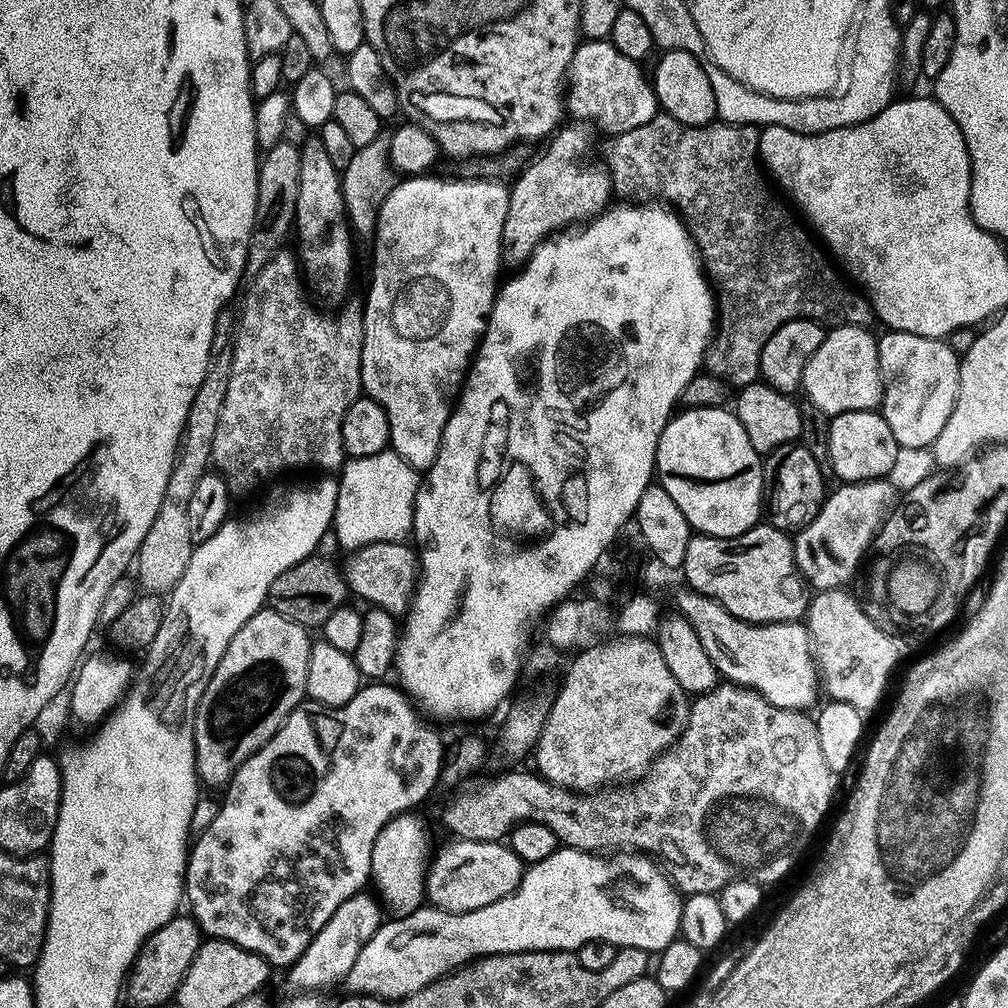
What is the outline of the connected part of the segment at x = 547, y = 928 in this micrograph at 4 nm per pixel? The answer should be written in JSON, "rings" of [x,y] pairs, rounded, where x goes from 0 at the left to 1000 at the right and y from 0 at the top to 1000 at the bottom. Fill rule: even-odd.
{"rings":[[[556,839],[552,845],[545,848],[540,854],[529,856],[526,861],[526,873],[528,875],[523,879],[517,877],[512,881],[511,885],[503,888],[502,891],[495,892],[493,895],[485,897],[485,899],[475,900],[474,903],[464,905],[446,905],[440,904],[438,901],[432,901],[426,897],[420,897],[418,900],[409,905],[409,907],[397,911],[387,911],[375,920],[372,925],[364,930],[358,937],[357,942],[351,952],[351,956],[337,956],[335,952],[325,952],[313,958],[313,962],[310,962],[310,972],[317,972],[319,974],[319,986],[330,983],[331,978],[335,977],[342,969],[340,982],[342,987],[369,987],[374,990],[382,991],[386,994],[395,994],[414,982],[422,980],[423,977],[431,972],[437,971],[450,957],[459,958],[467,955],[472,949],[486,947],[500,947],[502,945],[516,944],[544,944],[544,943],[572,943],[579,939],[580,937],[585,937],[593,933],[599,933],[603,937],[610,937],[612,941],[617,940],[632,940],[644,946],[655,946],[659,940],[665,938],[667,934],[671,933],[676,928],[675,912],[678,914],[681,909],[681,897],[671,886],[671,881],[667,877],[663,877],[663,873],[659,870],[659,865],[651,857],[646,857],[642,853],[644,851],[639,847],[607,847],[599,848],[592,847],[590,844],[578,845],[575,841],[561,841]]]}

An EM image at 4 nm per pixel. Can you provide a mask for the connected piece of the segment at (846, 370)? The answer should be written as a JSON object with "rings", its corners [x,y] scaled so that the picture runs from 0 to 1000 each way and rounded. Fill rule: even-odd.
{"rings":[[[835,321],[826,324],[818,332],[815,343],[804,355],[798,368],[797,388],[802,388],[806,401],[813,409],[818,409],[818,414],[824,415],[836,409],[853,407],[863,409],[874,404],[877,395],[877,370],[873,368],[873,343],[870,334],[861,330],[860,324],[852,321]]]}

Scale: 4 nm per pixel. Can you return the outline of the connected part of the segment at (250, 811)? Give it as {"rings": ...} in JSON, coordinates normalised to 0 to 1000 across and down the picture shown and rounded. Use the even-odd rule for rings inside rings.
{"rings":[[[365,677],[358,682],[357,686],[351,688],[351,692],[347,692],[347,696],[342,698],[334,698],[332,700],[322,700],[316,696],[306,696],[308,698],[298,698],[286,711],[282,714],[282,719],[263,736],[259,742],[255,741],[251,745],[249,750],[244,751],[242,755],[235,760],[234,767],[230,769],[230,773],[226,775],[224,779],[224,785],[226,787],[222,790],[222,799],[214,806],[214,811],[206,817],[206,822],[199,827],[198,830],[193,830],[192,836],[189,838],[187,847],[187,859],[183,867],[183,884],[185,886],[186,896],[190,896],[190,902],[188,902],[189,908],[192,910],[195,917],[198,919],[199,926],[203,930],[213,931],[216,933],[226,933],[229,937],[235,937],[238,940],[248,942],[252,946],[256,946],[260,951],[266,953],[267,957],[274,958],[274,956],[286,956],[286,958],[293,957],[293,954],[305,942],[308,938],[310,932],[319,923],[319,919],[322,919],[323,915],[327,914],[328,908],[331,907],[331,903],[335,902],[335,899],[339,898],[339,895],[343,895],[345,891],[351,888],[353,885],[358,884],[364,878],[367,873],[368,867],[368,848],[371,842],[372,832],[375,831],[376,824],[389,812],[396,806],[403,806],[412,803],[413,798],[417,798],[425,790],[425,785],[433,778],[433,773],[437,770],[437,761],[440,758],[440,738],[437,735],[437,730],[424,718],[424,713],[418,712],[410,703],[407,701],[407,695],[400,686],[396,682],[383,679],[385,677]]]}

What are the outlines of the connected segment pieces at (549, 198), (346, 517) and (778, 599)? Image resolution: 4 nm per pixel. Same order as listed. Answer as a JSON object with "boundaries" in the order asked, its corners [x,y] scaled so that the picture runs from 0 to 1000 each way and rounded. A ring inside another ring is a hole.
{"boundaries":[[[[575,121],[564,124],[564,127],[557,126],[547,136],[548,144],[511,176],[512,184],[507,184],[504,215],[498,226],[498,258],[501,263],[523,262],[524,257],[531,252],[532,245],[559,231],[566,223],[563,222],[566,218],[579,220],[590,216],[600,209],[604,201],[606,174],[596,164],[595,168],[591,163],[578,163],[579,154],[587,147],[587,135],[582,131],[584,128]]],[[[388,446],[367,450],[366,453],[346,455],[335,472],[337,485],[331,513],[331,532],[333,528],[341,546],[352,546],[373,536],[400,537],[409,526],[409,500],[413,496],[413,486],[417,478],[414,465],[408,464],[394,448]]],[[[761,518],[724,534],[690,530],[685,542],[681,542],[677,570],[683,574],[682,582],[686,586],[710,595],[733,615],[745,619],[793,616],[801,608],[804,587],[801,587],[798,572],[790,564],[786,538],[783,529],[773,528]]]]}

